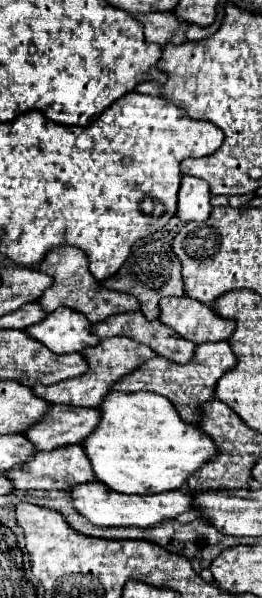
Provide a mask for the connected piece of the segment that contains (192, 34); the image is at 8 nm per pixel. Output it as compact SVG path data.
M215 20L215 22L207 28L201 28L195 24L190 24L186 33L186 38L189 41L199 41L213 35L219 29L221 22Z

